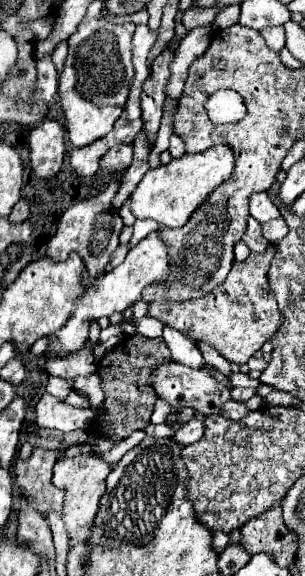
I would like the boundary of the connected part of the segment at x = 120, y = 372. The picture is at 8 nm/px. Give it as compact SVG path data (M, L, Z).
M134 334L128 340L122 340L116 350L112 350L110 354L106 354L100 360L100 378L102 378L102 390L104 390L104 408L110 416L110 420L114 420L116 424L112 424L112 430L108 430L108 434L112 438L128 438L134 430L146 428L150 424L150 416L154 410L154 398L156 392L150 386L150 376L152 372L170 362L170 350L164 344L162 338L146 338L142 334Z

